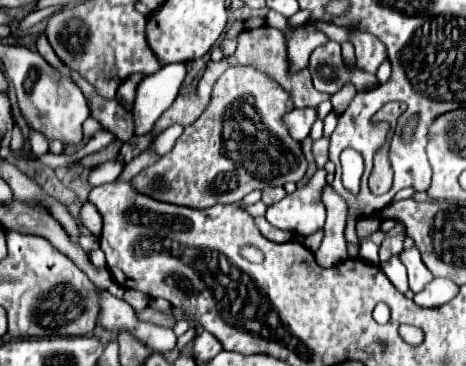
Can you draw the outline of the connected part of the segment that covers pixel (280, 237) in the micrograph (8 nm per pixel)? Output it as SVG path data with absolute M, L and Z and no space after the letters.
M255 217L255 225L257 229L269 239L269 241L275 241L275 243L287 243L293 239L293 233L283 233L281 229L275 229L265 217Z

